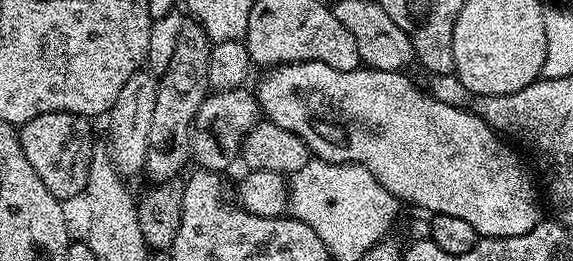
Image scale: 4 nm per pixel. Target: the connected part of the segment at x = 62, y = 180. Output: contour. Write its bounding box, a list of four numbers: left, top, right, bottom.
[18,113,94,201]

